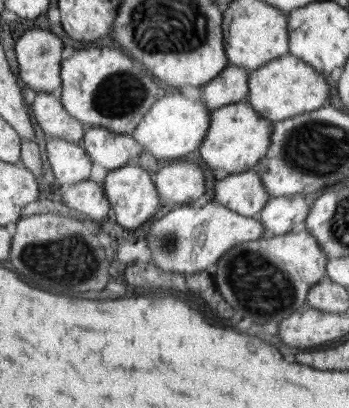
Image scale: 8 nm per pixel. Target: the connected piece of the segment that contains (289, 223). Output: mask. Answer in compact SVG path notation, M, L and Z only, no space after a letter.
M271 196L268 203L258 213L266 231L272 236L288 233L296 223L305 221L311 211L305 196Z

